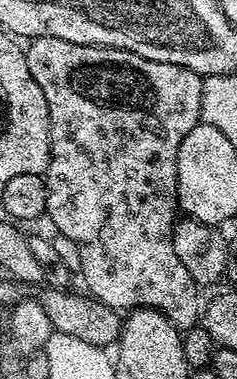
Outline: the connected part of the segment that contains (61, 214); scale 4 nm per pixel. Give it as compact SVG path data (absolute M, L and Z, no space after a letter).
M36 38L29 41L26 46L26 53L28 55L28 67L30 68L30 76L34 76L34 80L38 80L38 88L42 88L42 96L46 96L46 104L48 105L48 140L52 143L52 152L48 159L48 169L46 171L46 181L48 183L48 213L54 220L56 230L59 235L62 235L70 240L74 240L74 244L78 244L78 254L80 256L80 268L79 273L84 274L84 282L87 293L106 304L111 311L123 310L157 310L159 314L165 314L170 321L176 326L177 329L187 330L195 325L201 319L202 316L202 304L199 303L197 298L198 294L193 286L192 277L190 272L186 272L186 264L182 264L178 260L178 252L174 252L172 244L172 232L174 229L174 223L177 221L178 215L178 203L176 201L176 161L178 160L178 148L182 144L182 140L198 125L201 121L200 116L200 101L202 100L202 88L204 87L201 75L195 74L193 70L187 70L182 68L178 64L166 64L165 62L159 62L158 60L146 60L142 56L138 56L134 52L126 52L125 50L115 50L109 46L83 46L82 44L74 44L70 40L58 40L57 38Z

